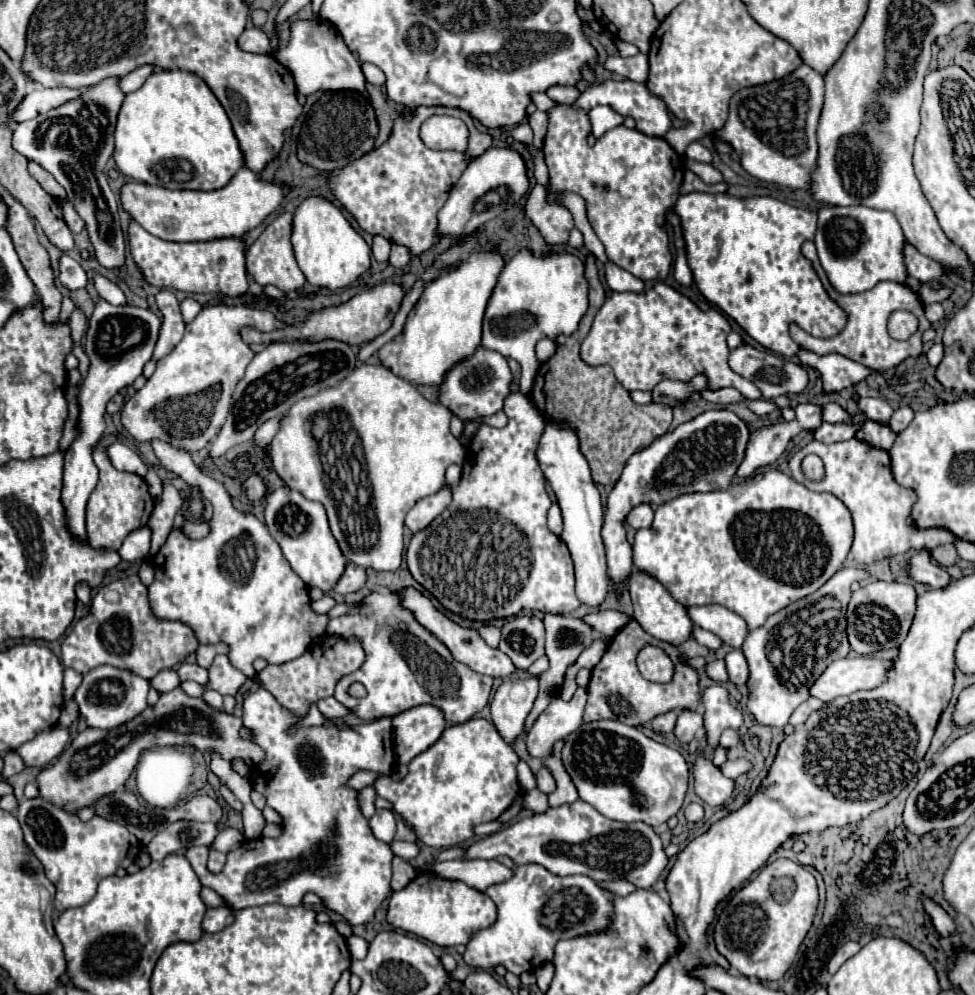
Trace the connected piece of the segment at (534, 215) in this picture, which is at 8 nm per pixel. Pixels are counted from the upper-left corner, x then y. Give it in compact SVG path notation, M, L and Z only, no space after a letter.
M536 184L526 194L524 212L526 218L530 218L532 224L540 230L548 244L568 242L570 230L574 228L574 218L568 208L546 202L546 188L542 184Z

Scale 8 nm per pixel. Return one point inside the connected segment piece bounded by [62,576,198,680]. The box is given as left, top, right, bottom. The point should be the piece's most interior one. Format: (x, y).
(119, 630)

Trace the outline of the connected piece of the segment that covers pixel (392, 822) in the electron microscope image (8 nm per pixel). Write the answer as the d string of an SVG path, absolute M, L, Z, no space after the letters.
M376 810L376 814L368 820L372 834L382 842L392 842L396 834L396 818L390 810Z

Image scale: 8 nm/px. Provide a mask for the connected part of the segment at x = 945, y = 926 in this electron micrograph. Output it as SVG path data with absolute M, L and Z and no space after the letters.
M926 900L924 908L926 908L926 912L930 914L930 918L932 918L932 922L934 922L934 928L936 928L942 936L946 936L946 934L954 934L954 930L956 930L954 920L952 920L952 918L950 918L938 904L934 904L932 900Z

